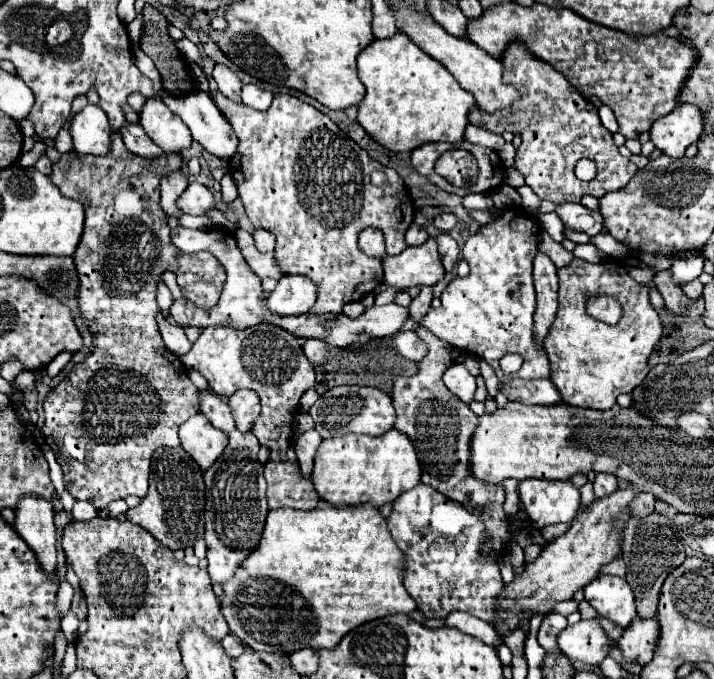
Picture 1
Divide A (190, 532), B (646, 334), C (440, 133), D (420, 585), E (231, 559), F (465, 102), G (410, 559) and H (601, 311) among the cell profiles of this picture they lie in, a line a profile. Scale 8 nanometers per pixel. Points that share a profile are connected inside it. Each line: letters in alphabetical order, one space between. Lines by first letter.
A
B
C F
D G
E
H

